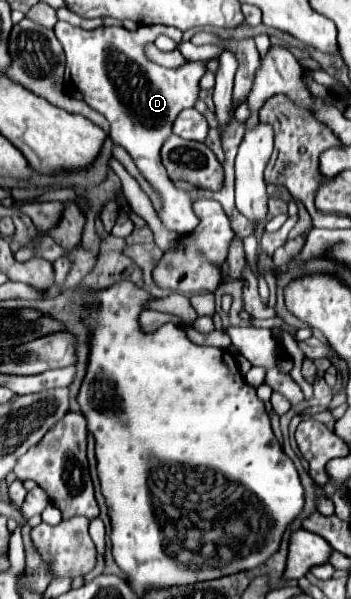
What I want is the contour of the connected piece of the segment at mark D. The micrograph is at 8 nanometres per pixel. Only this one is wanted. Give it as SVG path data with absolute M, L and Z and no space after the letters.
M59 21L55 25L55 35L65 51L65 90L73 98L81 99L99 111L111 125L111 139L125 147L133 157L145 179L161 193L163 209L159 219L167 229L181 235L193 233L199 225L187 191L177 189L161 163L159 151L163 141L171 135L171 121L179 111L193 107L199 97L199 79L205 73L205 63L195 61L179 69L165 69L145 59L143 45L149 41L149 31L173 31L173 27L151 25L139 27L137 31L127 31L125 27L101 25L91 31L73 27Z

